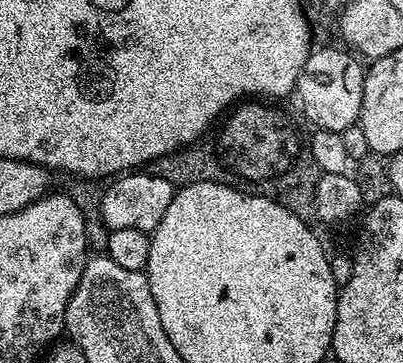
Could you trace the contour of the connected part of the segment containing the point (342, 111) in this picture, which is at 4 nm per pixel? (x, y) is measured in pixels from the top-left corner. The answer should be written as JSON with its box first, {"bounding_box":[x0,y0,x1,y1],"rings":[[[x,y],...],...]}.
{"bounding_box":[295,46,366,131],"rings":[[[332,46],[326,47],[325,50],[313,49],[302,68],[300,79],[296,81],[295,97],[300,97],[300,106],[304,109],[305,116],[313,122],[311,125],[315,129],[344,131],[351,126],[357,125],[360,121],[362,88],[364,87],[366,70],[361,59],[355,53],[349,52],[347,49],[344,50],[335,50]]]}

